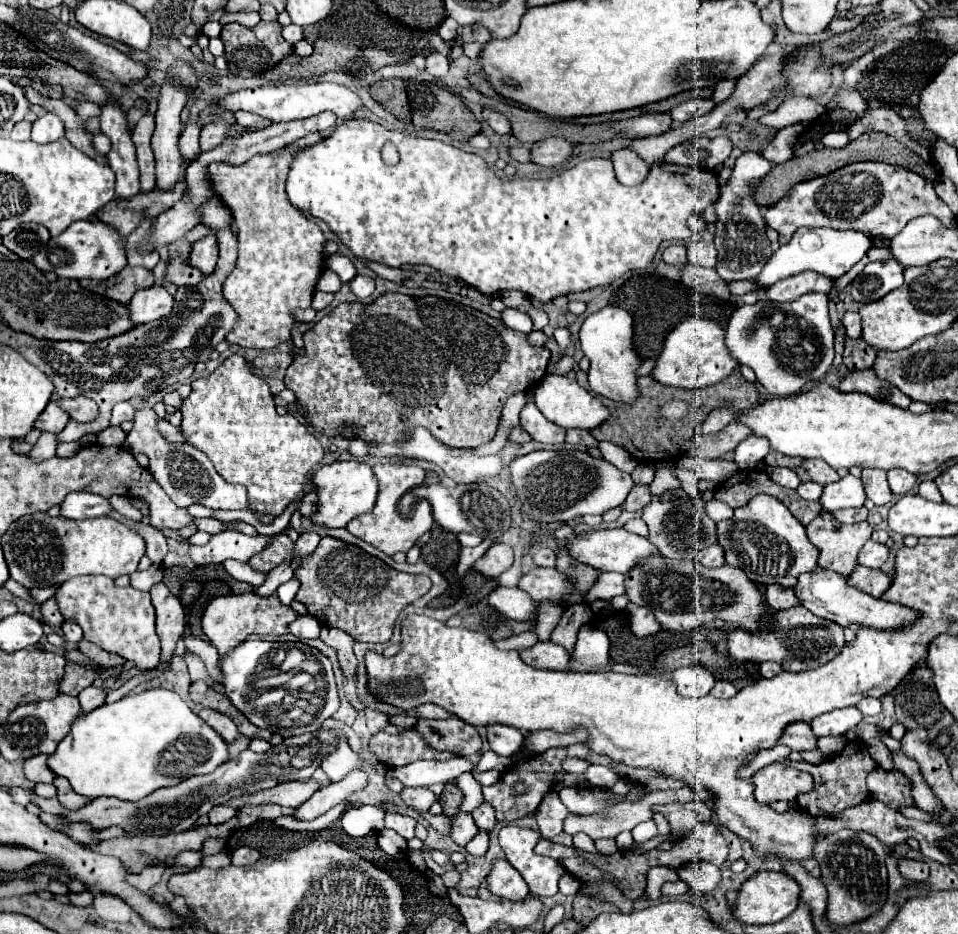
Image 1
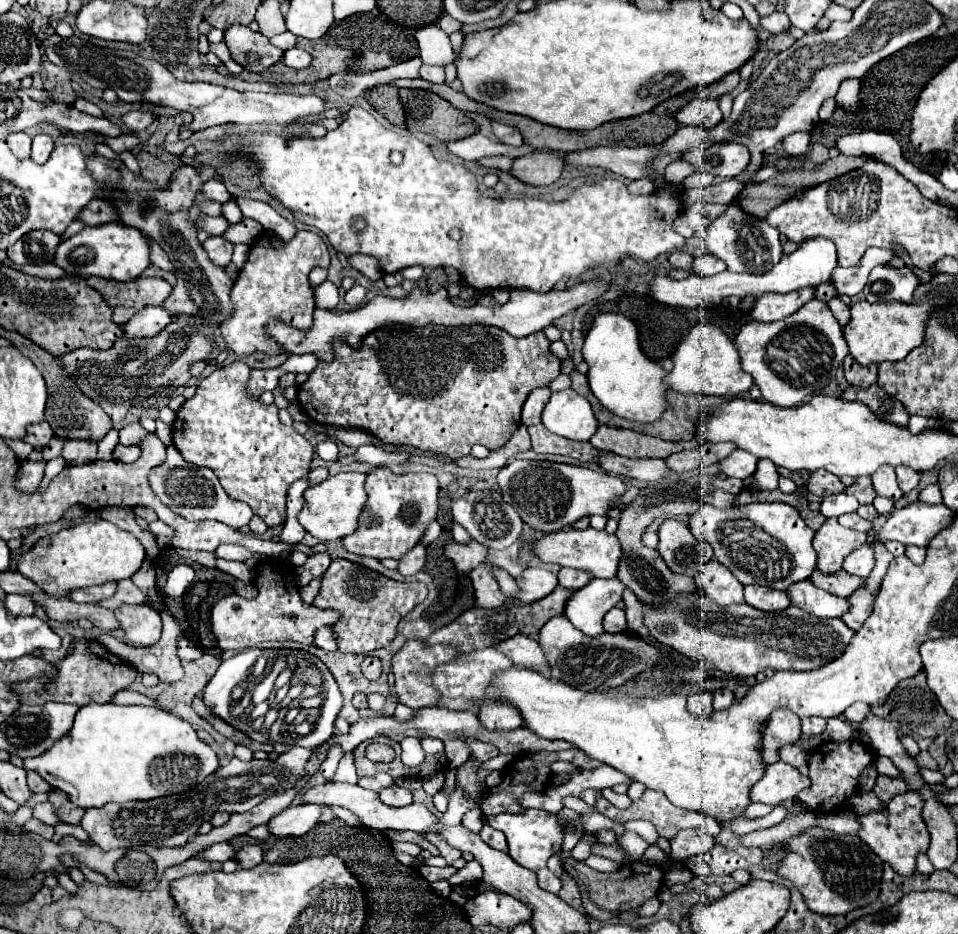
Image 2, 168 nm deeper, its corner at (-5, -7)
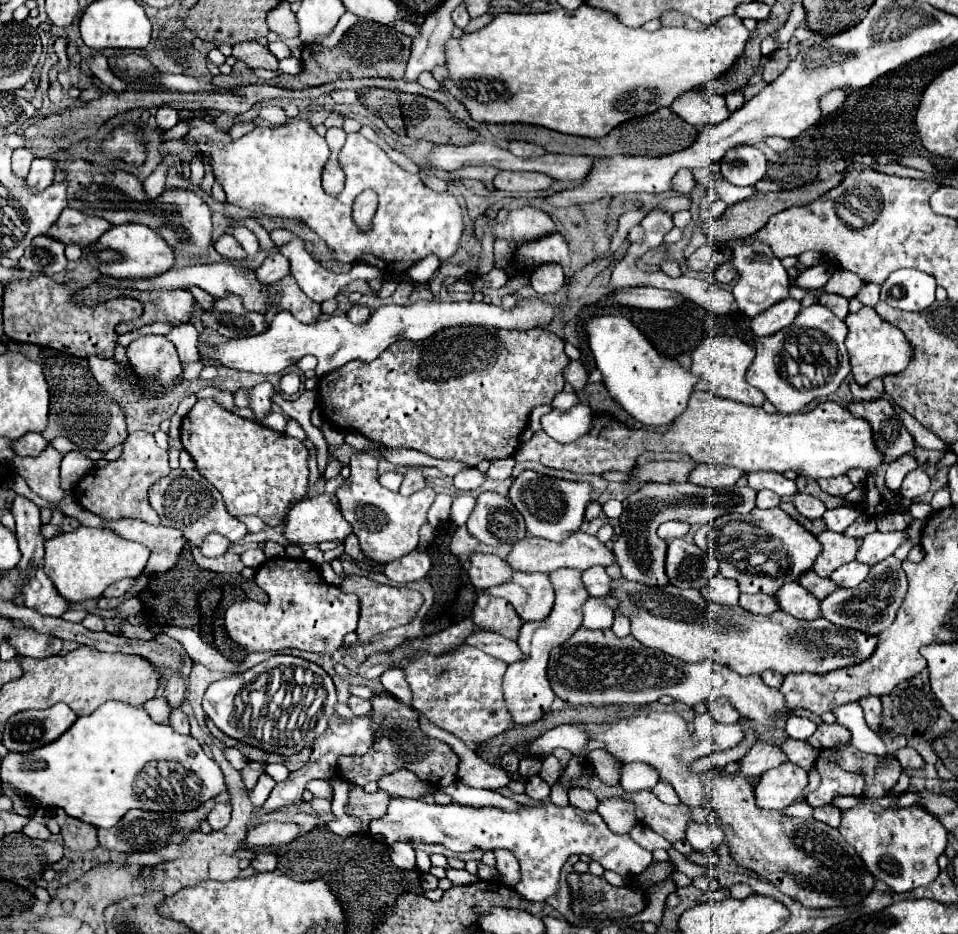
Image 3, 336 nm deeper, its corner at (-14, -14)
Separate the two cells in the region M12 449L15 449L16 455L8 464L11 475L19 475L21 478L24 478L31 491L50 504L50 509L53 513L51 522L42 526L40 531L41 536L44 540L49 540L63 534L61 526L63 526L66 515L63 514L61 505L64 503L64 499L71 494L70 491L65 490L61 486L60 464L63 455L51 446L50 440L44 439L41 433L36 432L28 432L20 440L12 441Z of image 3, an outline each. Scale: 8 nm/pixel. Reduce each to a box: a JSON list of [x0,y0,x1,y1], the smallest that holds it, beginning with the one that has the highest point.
[[12,432,51,457],[8,445,71,540]]

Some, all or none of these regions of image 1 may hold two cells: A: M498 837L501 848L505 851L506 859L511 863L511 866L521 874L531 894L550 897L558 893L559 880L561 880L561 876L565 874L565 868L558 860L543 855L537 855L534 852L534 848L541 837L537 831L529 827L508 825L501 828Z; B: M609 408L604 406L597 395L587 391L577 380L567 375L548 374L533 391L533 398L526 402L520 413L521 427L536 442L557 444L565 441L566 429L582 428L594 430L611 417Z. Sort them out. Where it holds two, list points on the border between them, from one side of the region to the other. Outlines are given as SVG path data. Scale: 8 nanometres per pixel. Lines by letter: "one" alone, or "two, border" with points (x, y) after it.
A: one
B: two, border (533, 398), (536, 407), (548, 419), (565, 429)

